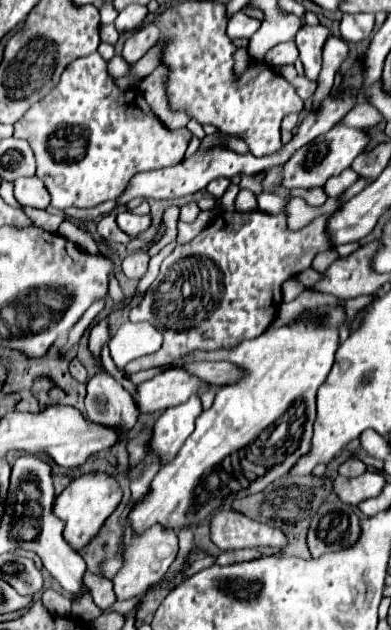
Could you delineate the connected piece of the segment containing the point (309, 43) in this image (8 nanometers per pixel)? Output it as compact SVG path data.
M303 25L297 31L295 43L299 49L299 59L305 67L305 77L315 81L321 71L321 51L329 37L329 29L325 25Z

